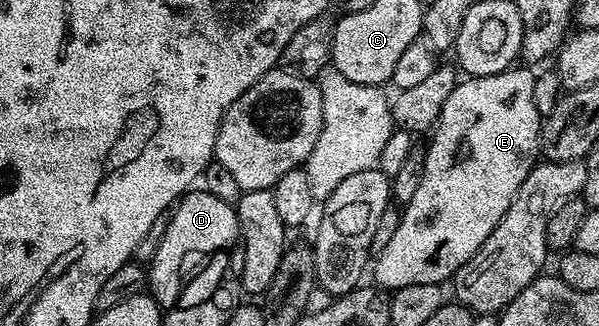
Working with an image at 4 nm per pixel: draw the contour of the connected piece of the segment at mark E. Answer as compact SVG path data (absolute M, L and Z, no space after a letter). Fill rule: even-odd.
M511 66L500 74L459 79L452 94L448 94L448 102L444 102L444 110L440 110L438 123L429 137L430 148L425 149L426 165L420 187L412 202L401 209L396 234L392 234L388 246L373 257L373 283L379 289L393 290L449 281L454 272L471 260L480 246L484 246L488 234L496 230L500 218L504 218L508 206L512 206L520 186L524 186L524 178L528 178L534 165L539 163L544 118L537 112L532 99L535 73L529 67L518 67Z

